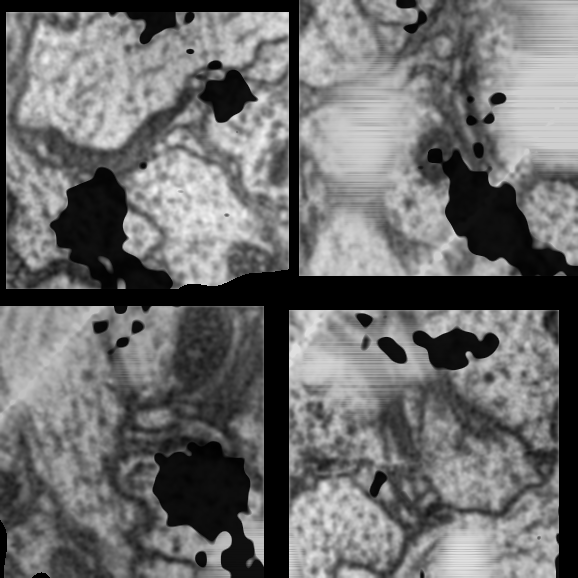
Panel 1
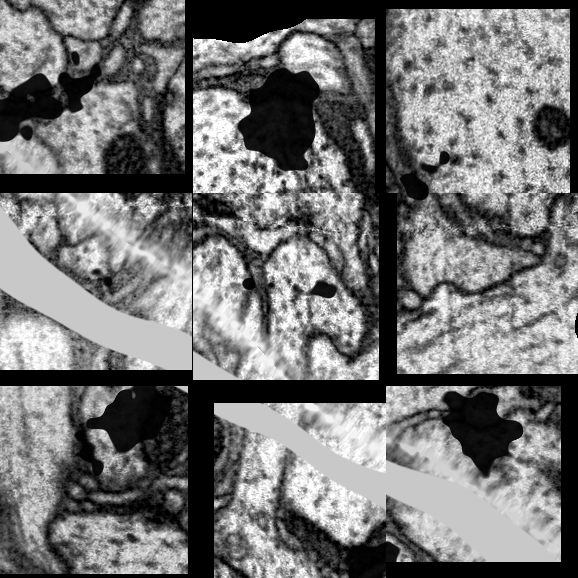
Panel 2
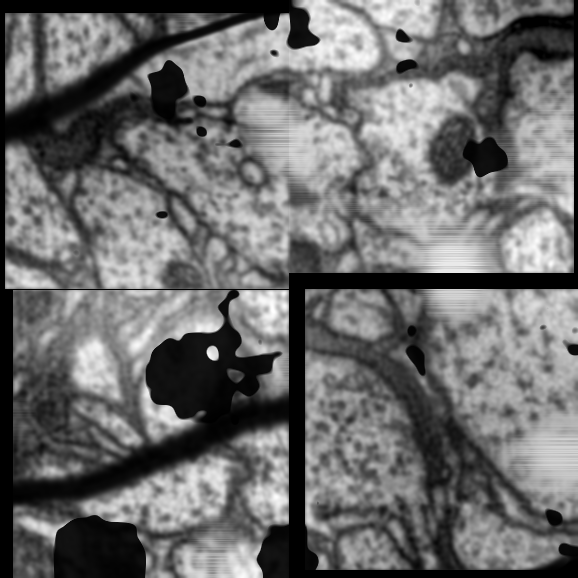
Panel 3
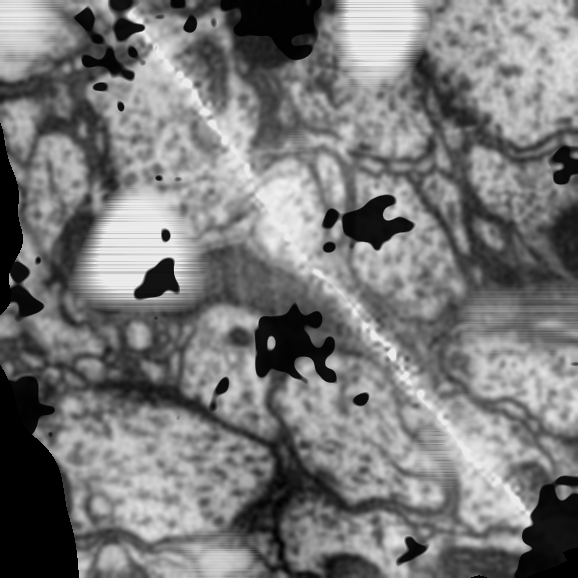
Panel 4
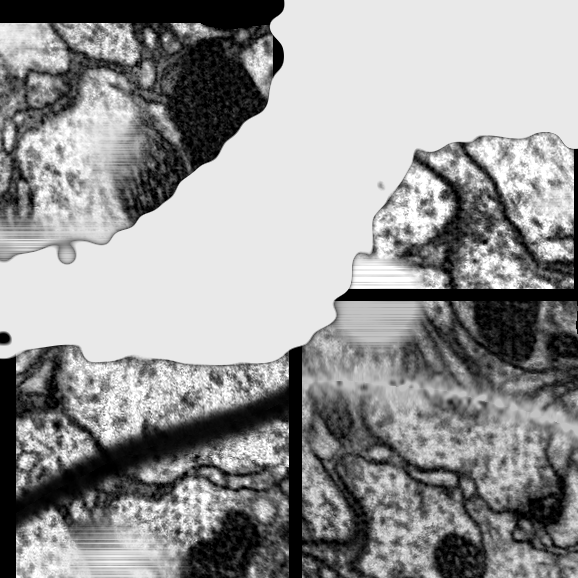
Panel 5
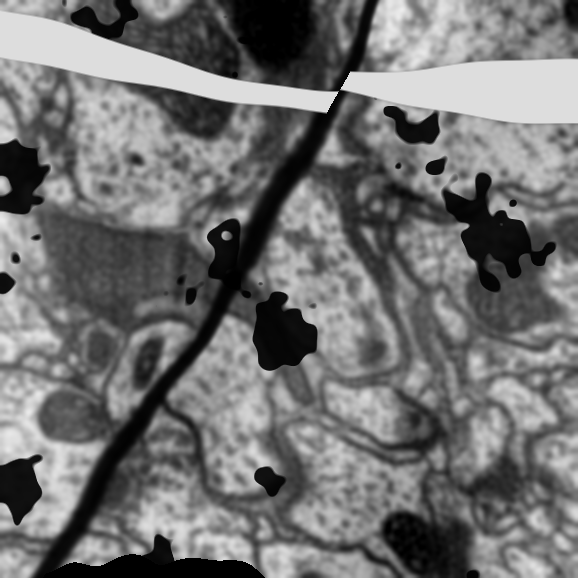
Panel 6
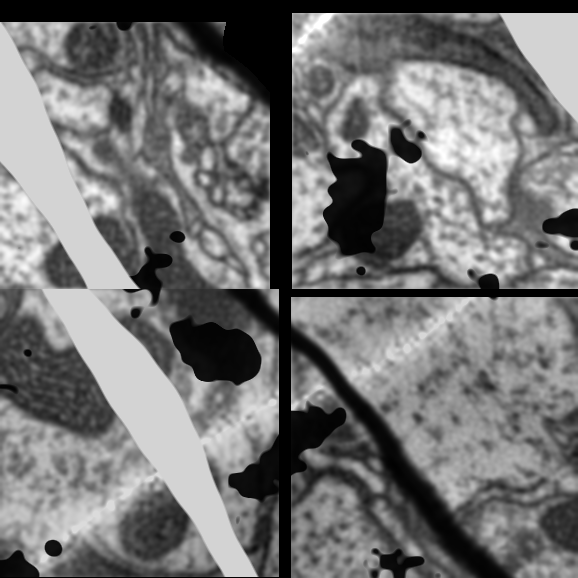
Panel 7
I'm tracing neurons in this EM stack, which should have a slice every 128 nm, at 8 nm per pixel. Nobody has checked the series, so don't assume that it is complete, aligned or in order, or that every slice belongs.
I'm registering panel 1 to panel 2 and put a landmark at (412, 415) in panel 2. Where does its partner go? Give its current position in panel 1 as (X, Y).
(201, 66)

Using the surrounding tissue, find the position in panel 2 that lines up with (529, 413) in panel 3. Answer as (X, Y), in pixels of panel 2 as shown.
(456, 147)

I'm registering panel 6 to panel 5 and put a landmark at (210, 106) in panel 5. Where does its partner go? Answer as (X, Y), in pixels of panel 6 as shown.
(272, 7)

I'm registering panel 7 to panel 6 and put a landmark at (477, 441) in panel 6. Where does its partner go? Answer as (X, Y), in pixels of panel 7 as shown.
(186, 135)

